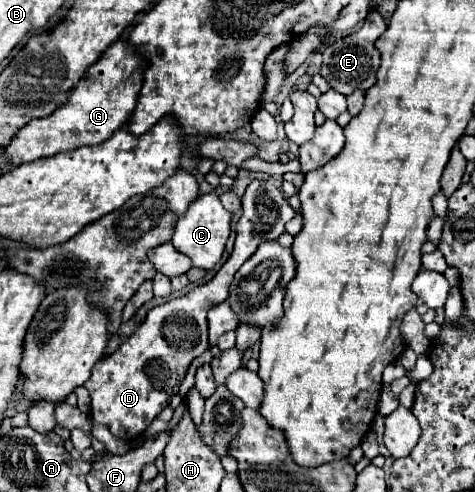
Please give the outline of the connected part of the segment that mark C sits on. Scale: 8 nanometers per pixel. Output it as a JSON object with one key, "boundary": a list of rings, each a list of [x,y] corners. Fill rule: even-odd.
{"boundary":[[[214,191],[208,195],[200,195],[190,205],[190,211],[186,211],[186,215],[182,215],[182,219],[178,219],[176,233],[172,237],[172,245],[178,251],[182,251],[184,255],[188,255],[192,265],[202,267],[202,269],[212,269],[224,253],[224,245],[230,235],[230,219],[232,219],[230,211],[226,211],[222,207],[222,203]]]}

